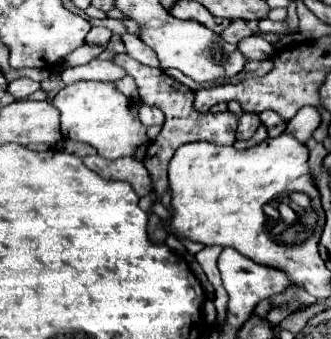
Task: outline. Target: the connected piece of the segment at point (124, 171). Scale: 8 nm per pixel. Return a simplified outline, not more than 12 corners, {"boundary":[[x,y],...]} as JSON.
{"boundary":[[134,157],[84,159],[104,179],[130,183],[140,197],[152,191],[150,173]]}

